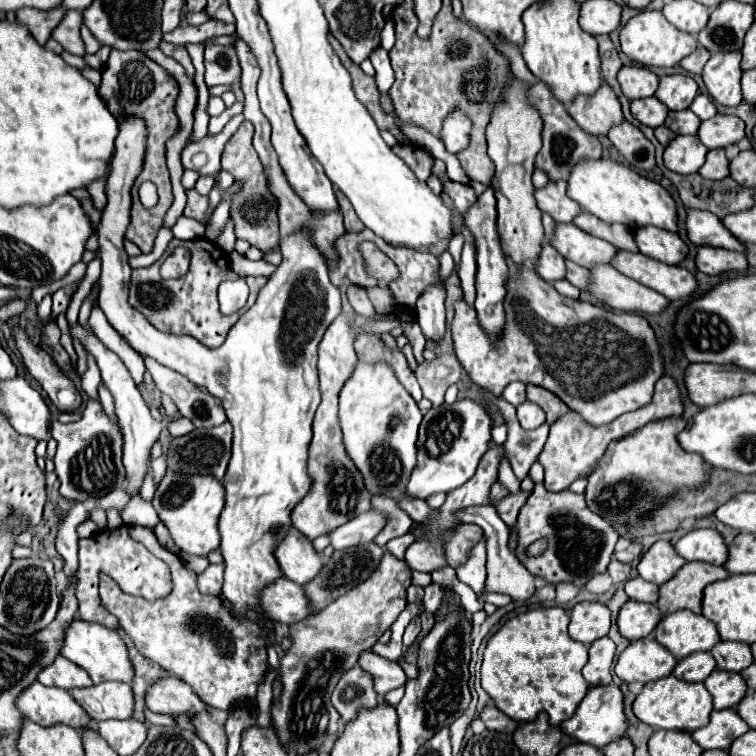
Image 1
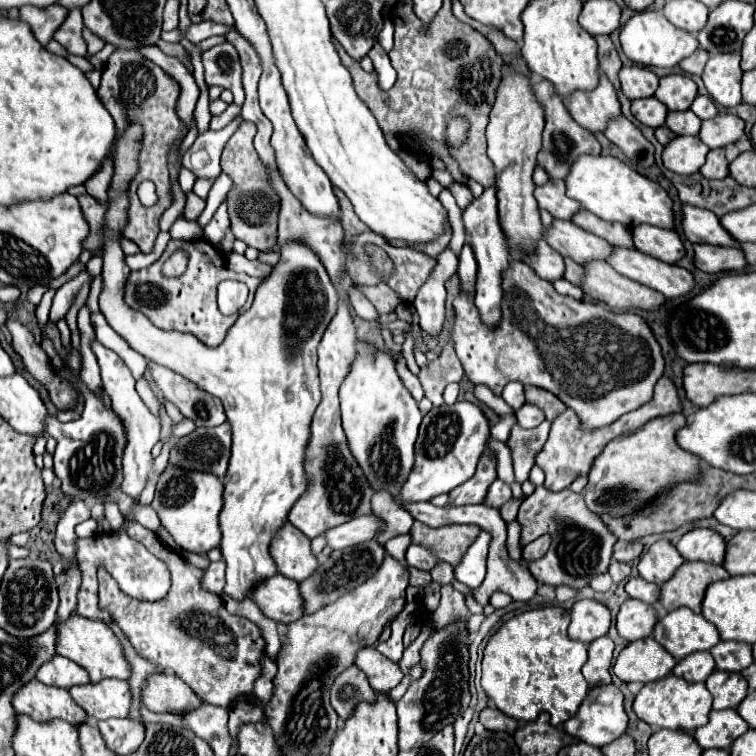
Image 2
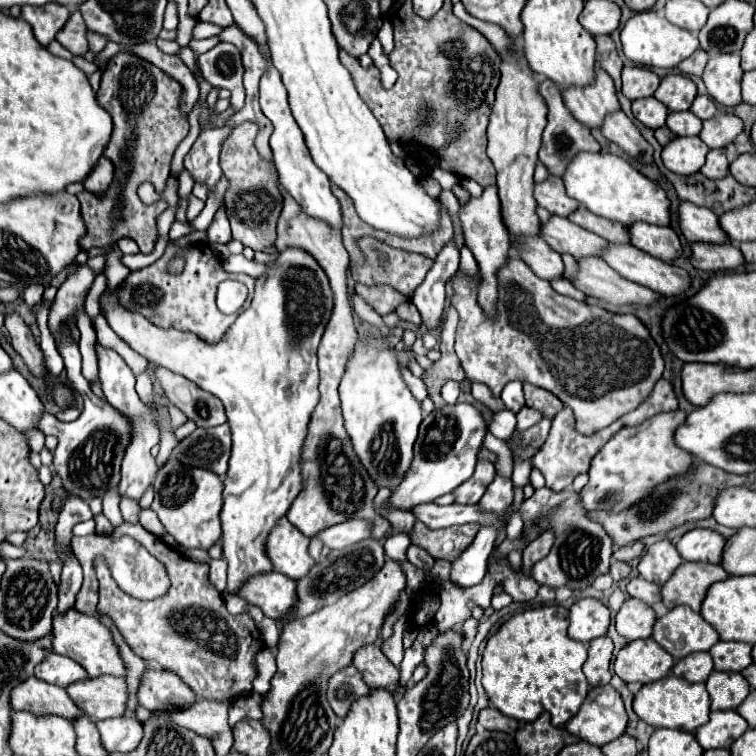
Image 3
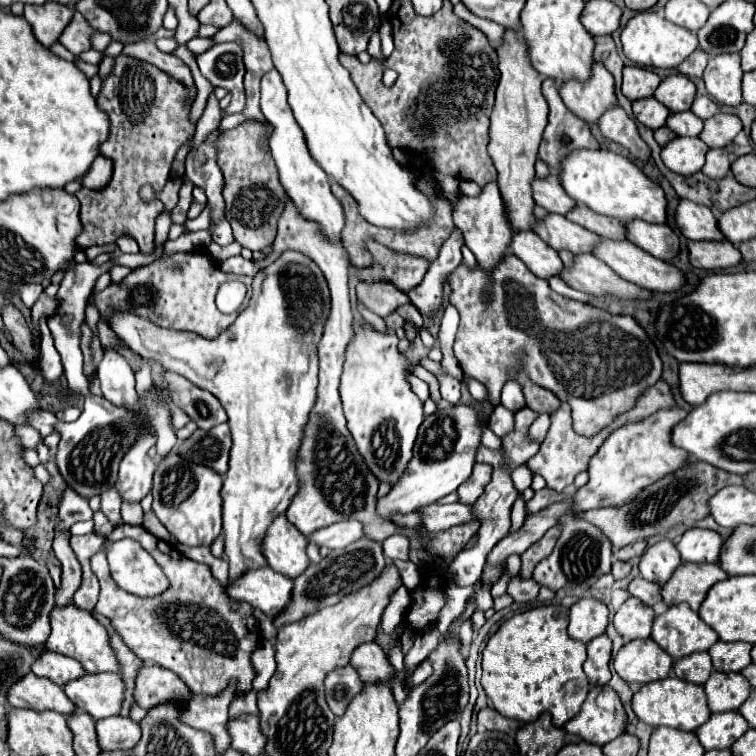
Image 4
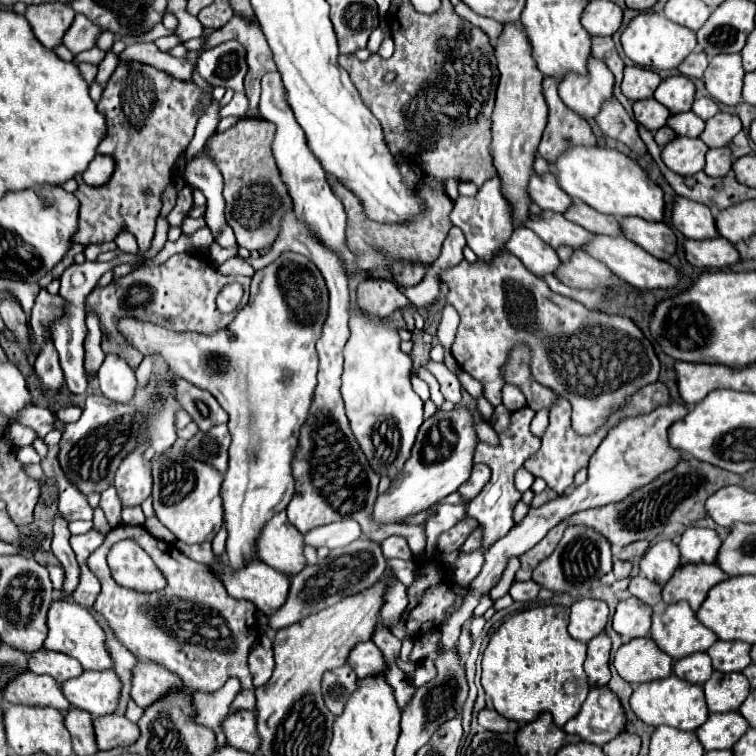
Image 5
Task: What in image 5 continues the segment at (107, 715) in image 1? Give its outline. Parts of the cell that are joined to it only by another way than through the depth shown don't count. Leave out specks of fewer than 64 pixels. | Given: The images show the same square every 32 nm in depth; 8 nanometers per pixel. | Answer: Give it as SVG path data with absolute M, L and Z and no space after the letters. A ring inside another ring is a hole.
M112 670L82 672L80 676L66 680L62 690L72 706L90 712L96 718L112 714L116 710L120 694L120 678Z

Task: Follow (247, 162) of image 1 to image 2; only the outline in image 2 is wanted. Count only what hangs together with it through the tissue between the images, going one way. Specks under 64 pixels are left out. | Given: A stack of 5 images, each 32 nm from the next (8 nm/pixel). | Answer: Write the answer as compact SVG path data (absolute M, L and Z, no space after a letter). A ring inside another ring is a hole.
M242 122L226 142L222 150L220 166L222 166L222 172L226 172L232 178L232 188L226 196L226 202L228 202L228 214L230 214L234 238L242 240L244 244L260 252L266 252L276 246L276 222L280 212L280 196L272 188L268 168L258 158L252 146L254 134L256 134L256 126L252 122Z

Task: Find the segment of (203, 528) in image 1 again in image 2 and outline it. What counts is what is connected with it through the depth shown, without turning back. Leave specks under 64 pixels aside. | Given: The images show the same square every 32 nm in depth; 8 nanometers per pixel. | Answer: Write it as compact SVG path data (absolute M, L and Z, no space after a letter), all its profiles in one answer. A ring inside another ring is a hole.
M174 464L160 474L156 482L156 496L152 508L156 510L162 526L170 532L174 542L186 552L206 554L210 548L220 544L220 522L218 514L222 510L222 482L210 472L184 472Z

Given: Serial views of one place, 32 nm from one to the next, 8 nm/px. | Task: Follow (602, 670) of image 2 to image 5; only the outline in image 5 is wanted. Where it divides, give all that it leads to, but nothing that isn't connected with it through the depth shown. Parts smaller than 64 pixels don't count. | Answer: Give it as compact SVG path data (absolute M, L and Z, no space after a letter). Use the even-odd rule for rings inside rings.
M602 632L588 642L588 658L584 670L590 686L606 686L610 680L610 648L612 640Z

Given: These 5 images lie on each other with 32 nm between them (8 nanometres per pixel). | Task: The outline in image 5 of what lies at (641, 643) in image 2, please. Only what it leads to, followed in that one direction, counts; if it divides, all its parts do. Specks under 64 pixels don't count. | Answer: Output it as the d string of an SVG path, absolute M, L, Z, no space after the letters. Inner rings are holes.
M650 636L634 638L614 654L614 668L630 684L660 680L672 674L672 658Z

